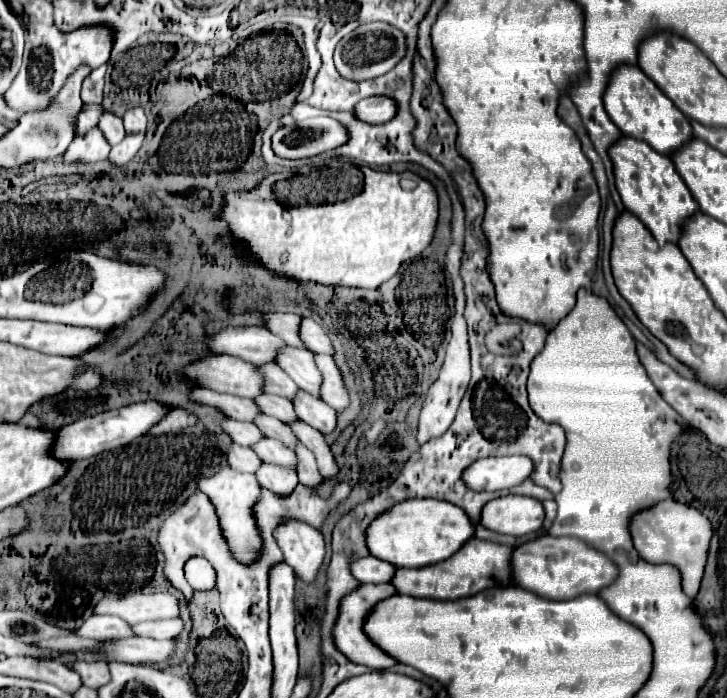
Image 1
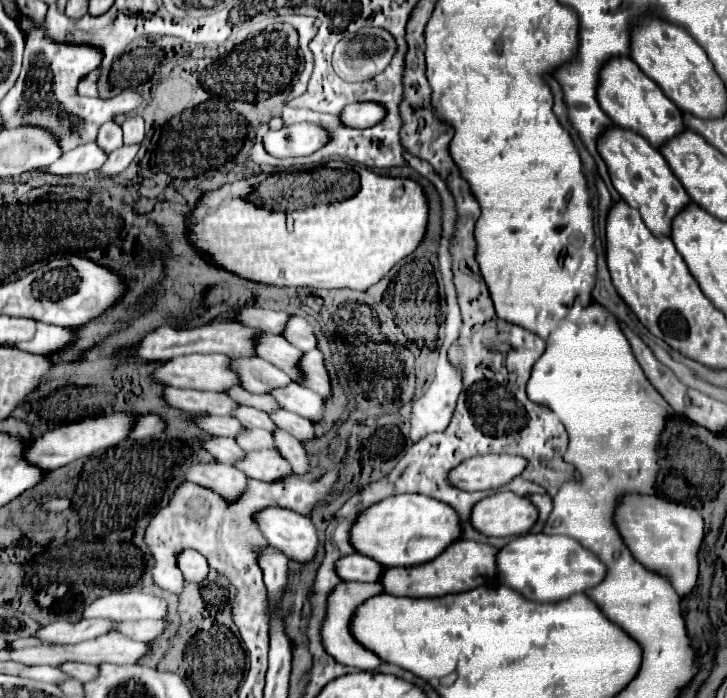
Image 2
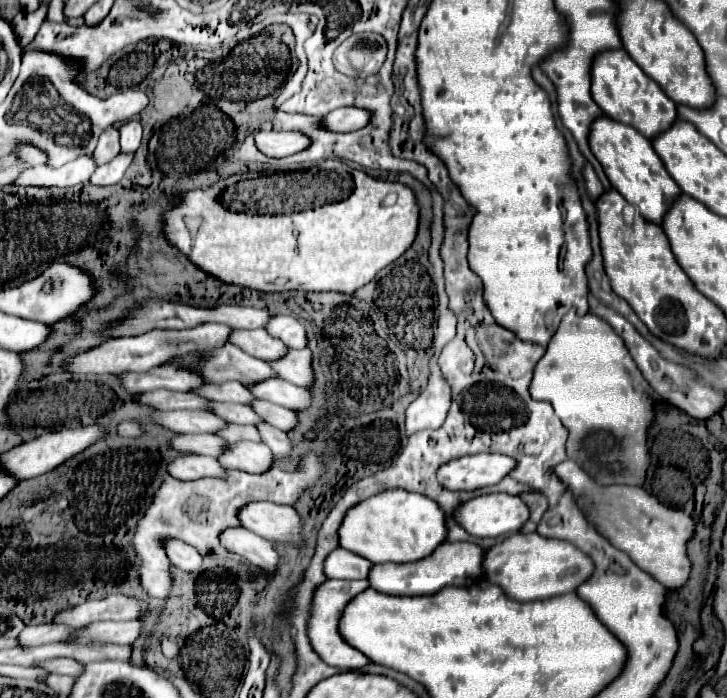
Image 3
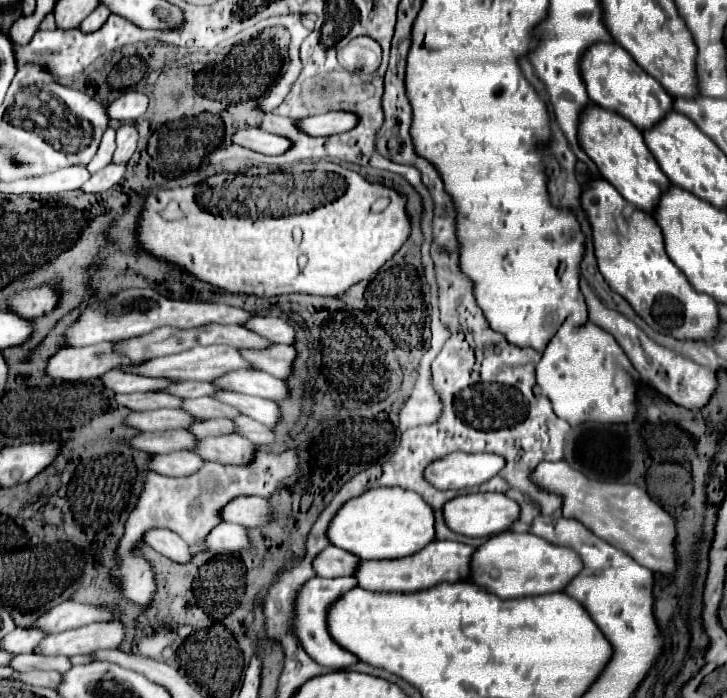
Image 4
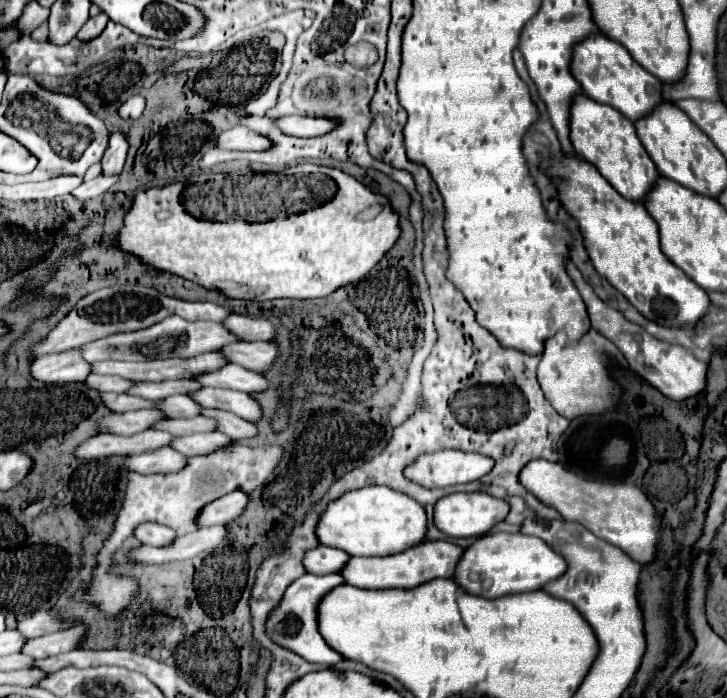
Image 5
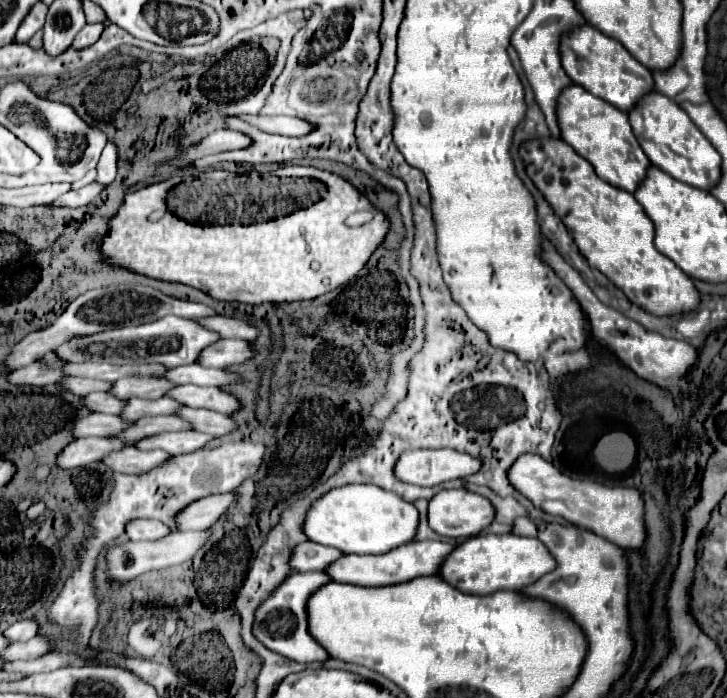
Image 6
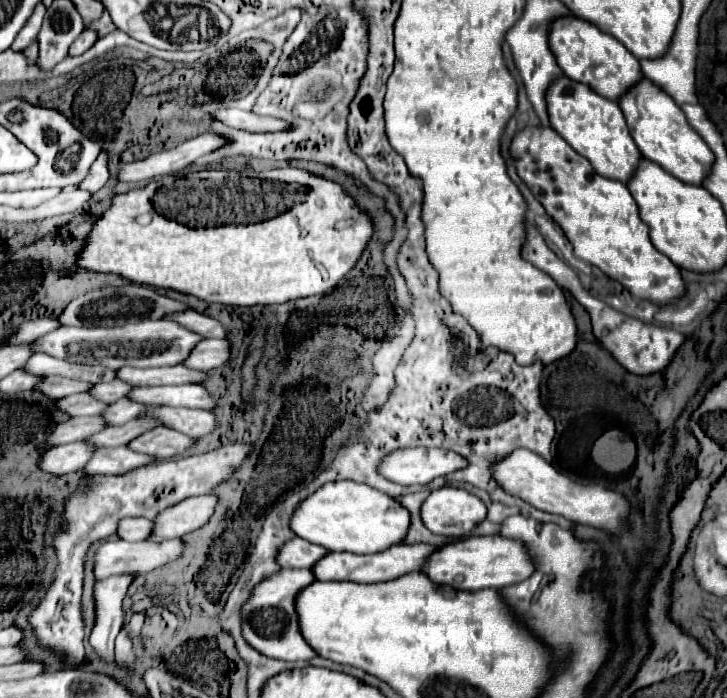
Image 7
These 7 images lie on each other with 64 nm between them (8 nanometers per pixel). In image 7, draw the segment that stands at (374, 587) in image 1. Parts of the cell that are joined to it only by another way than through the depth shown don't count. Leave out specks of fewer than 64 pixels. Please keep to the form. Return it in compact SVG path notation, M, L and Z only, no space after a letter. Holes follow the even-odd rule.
M280 568L278 572L264 576L264 580L252 588L250 598L240 608L240 612L242 612L242 636L254 650L276 660L306 662L316 656L316 652L308 648L300 634L298 616L294 610L296 594L310 582L314 582L314 576L306 568Z

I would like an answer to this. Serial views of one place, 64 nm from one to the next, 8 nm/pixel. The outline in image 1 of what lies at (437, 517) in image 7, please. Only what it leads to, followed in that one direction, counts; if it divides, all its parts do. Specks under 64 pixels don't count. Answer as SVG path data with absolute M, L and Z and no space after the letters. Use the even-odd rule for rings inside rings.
M500 496L484 504L480 524L498 534L526 536L538 532L544 522L544 508L536 498L528 496Z

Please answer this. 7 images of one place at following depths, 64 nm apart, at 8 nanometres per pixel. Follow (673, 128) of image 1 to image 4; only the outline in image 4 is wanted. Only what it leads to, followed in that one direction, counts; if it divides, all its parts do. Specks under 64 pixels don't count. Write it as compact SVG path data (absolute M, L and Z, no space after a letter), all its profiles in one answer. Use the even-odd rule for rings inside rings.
M616 42L594 44L588 48L588 52L584 52L584 60L580 60L580 76L584 76L588 96L594 104L628 118L638 130L654 126L672 110L672 96L668 96L668 92L664 92L664 88Z

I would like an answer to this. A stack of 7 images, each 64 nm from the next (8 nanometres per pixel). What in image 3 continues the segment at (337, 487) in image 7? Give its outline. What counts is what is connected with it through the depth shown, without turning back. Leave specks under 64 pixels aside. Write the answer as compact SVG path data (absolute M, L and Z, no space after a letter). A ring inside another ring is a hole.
M390 488L362 500L352 506L340 528L338 528L338 544L344 550L350 550L372 564L382 562L416 562L434 552L438 544L446 540L446 524L444 512L428 500L424 494L406 492L402 488Z

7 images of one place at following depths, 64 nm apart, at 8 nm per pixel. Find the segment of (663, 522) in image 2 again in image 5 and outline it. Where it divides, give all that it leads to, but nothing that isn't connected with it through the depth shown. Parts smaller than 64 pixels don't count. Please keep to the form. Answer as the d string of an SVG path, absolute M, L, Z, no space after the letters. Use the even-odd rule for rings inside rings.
M536 458L520 470L520 484L538 498L542 504L554 508L564 520L578 522L598 538L618 546L636 562L646 564L654 560L660 520L654 506L634 484L610 484L598 480L586 480L566 470L558 462Z

